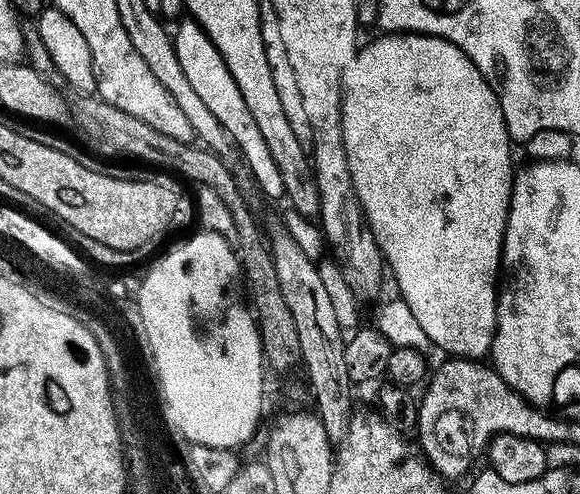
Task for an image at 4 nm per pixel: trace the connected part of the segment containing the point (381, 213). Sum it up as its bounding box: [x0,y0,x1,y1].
[340,33,514,359]

